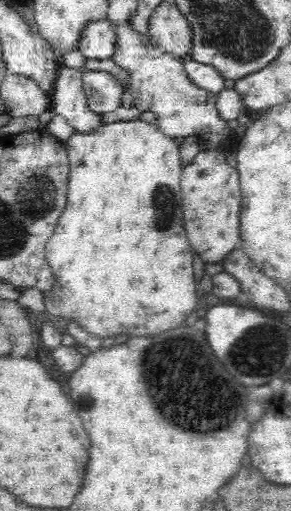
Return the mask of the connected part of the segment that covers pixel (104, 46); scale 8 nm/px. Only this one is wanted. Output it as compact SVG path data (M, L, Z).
M106 19L87 25L81 37L80 52L93 61L111 61L119 49L119 32Z

